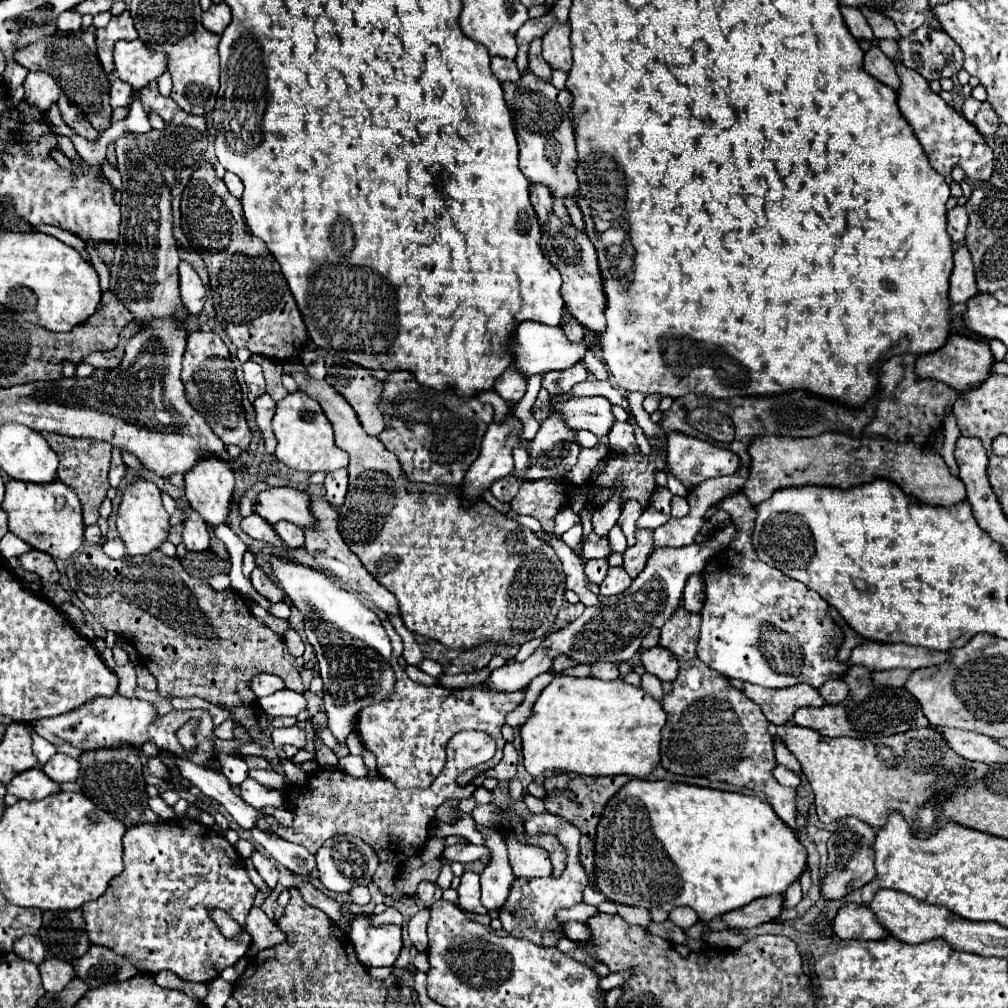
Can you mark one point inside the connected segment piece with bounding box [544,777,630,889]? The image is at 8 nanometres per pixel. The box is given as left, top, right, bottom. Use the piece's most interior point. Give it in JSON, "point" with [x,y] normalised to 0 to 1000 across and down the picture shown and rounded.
{"point":[577,797]}

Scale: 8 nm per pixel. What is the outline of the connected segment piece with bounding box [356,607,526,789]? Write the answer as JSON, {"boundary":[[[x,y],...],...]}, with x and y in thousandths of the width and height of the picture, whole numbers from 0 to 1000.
{"boundary":[[[371,602],[371,606],[379,614],[379,620],[389,636],[387,660],[393,666],[393,684],[387,689],[389,693],[371,697],[355,707],[353,727],[355,727],[361,743],[365,743],[373,749],[375,767],[379,771],[383,771],[385,775],[389,775],[395,783],[409,783],[409,781],[423,783],[429,779],[429,775],[440,763],[440,755],[442,755],[440,743],[442,743],[442,737],[448,733],[448,729],[452,729],[454,725],[462,725],[462,723],[480,725],[490,731],[492,749],[486,755],[482,755],[482,759],[464,763],[462,767],[454,769],[454,779],[462,781],[464,777],[470,775],[470,771],[484,765],[498,753],[498,741],[502,735],[496,729],[496,721],[500,719],[500,711],[520,695],[522,686],[518,684],[518,686],[510,686],[510,688],[482,688],[478,682],[442,684],[442,682],[435,682],[435,680],[423,682],[423,680],[411,678],[403,670],[401,662],[395,658],[395,654],[399,650],[397,630],[391,626],[391,622],[385,616],[381,606],[377,606],[373,602]]]}

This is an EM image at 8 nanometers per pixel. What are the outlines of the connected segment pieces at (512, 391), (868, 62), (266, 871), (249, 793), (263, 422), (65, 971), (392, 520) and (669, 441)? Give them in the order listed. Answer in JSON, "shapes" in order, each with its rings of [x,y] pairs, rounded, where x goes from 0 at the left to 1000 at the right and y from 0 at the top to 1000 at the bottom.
{"shapes":[[[[502,366],[502,370],[498,370],[492,380],[490,380],[490,388],[504,400],[514,400],[518,396],[518,392],[522,390],[522,374],[512,370],[510,366]]],[[[867,45],[867,47],[859,53],[859,57],[857,57],[857,68],[859,68],[859,72],[863,72],[863,74],[869,76],[871,80],[875,80],[877,84],[885,86],[887,90],[893,88],[893,82],[895,82],[895,80],[893,80],[889,68],[887,68],[887,61],[881,59],[881,57],[873,51],[873,47]]],[[[256,842],[250,846],[250,856],[252,856],[252,860],[254,860],[254,864],[258,866],[258,870],[266,876],[266,880],[268,882],[272,882],[274,880],[274,876],[276,876],[276,862],[272,860],[272,854],[270,852],[266,852],[266,850],[262,850]]],[[[244,773],[240,779],[240,793],[254,801],[254,803],[260,803],[260,801],[274,801],[274,803],[284,803],[286,801],[286,789],[282,785],[274,785],[274,783],[266,783],[262,781],[260,777],[256,777],[254,773]]],[[[260,392],[252,398],[252,406],[254,406],[254,420],[256,420],[262,439],[264,439],[264,447],[272,449],[274,438],[272,438],[272,430],[270,430],[270,414],[272,414],[274,400],[270,398],[268,392]]],[[[46,951],[38,957],[40,967],[42,967],[42,975],[46,983],[62,983],[75,967],[73,961],[67,953],[58,953],[58,951]]],[[[292,362],[290,374],[298,388],[319,402],[323,414],[331,422],[333,441],[347,451],[347,485],[337,503],[335,519],[339,535],[345,539],[347,547],[355,551],[365,568],[393,590],[401,620],[448,644],[466,644],[484,634],[512,640],[530,632],[540,632],[552,614],[562,586],[556,555],[544,553],[548,545],[526,525],[514,525],[516,521],[510,515],[492,507],[482,497],[474,497],[470,505],[462,505],[462,501],[458,501],[456,483],[411,481],[399,469],[395,453],[391,453],[375,434],[361,430],[355,412],[337,390],[323,378],[306,374],[302,362]]],[[[663,430],[661,432],[661,449],[663,449],[663,465],[683,485],[688,483],[688,481],[692,481],[698,475],[730,469],[732,467],[732,461],[734,461],[734,453],[728,447],[708,443],[706,439],[702,439],[698,436],[690,436],[690,434],[679,432],[679,430]]]]}

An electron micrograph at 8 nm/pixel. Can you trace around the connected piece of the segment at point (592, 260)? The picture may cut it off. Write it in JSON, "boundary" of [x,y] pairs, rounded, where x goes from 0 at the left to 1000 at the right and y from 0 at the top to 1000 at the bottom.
{"boundary":[[[546,213],[544,221],[538,223],[538,247],[542,249],[544,257],[552,263],[552,267],[558,273],[558,295],[562,301],[563,311],[573,316],[583,328],[589,332],[595,332],[601,328],[601,291],[599,291],[599,275],[593,265],[593,255],[591,247],[585,241],[585,237],[579,231],[573,231],[569,225],[560,223],[552,213]]]}

